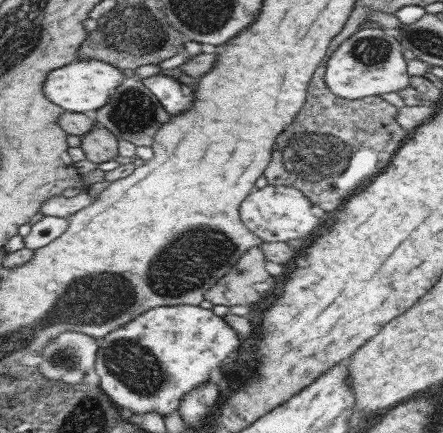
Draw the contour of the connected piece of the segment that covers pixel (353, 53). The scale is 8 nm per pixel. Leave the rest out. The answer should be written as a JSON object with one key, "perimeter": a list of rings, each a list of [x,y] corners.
{"perimeter":[[[362,28],[349,36],[337,48],[337,51],[327,58],[325,79],[331,91],[340,98],[356,100],[366,97],[380,96],[388,92],[400,92],[411,83],[411,74],[408,72],[408,60],[404,59],[403,44],[383,28]]]}

